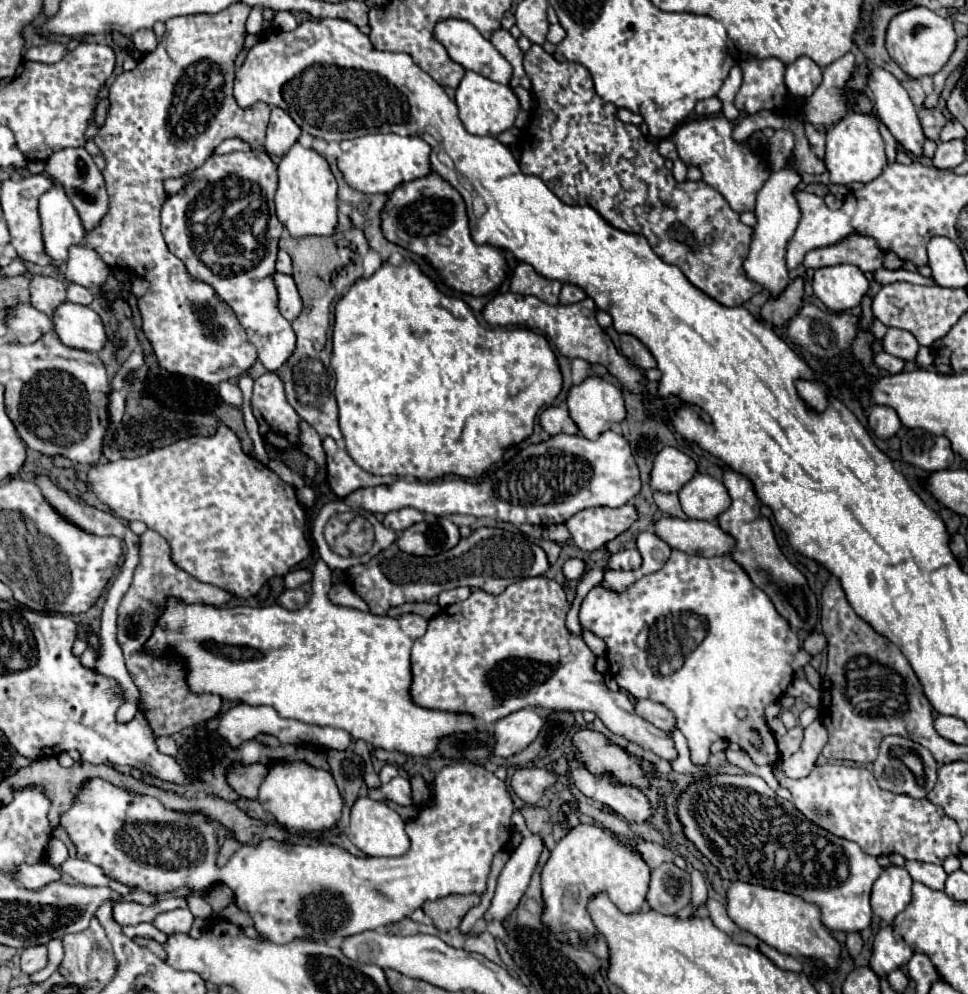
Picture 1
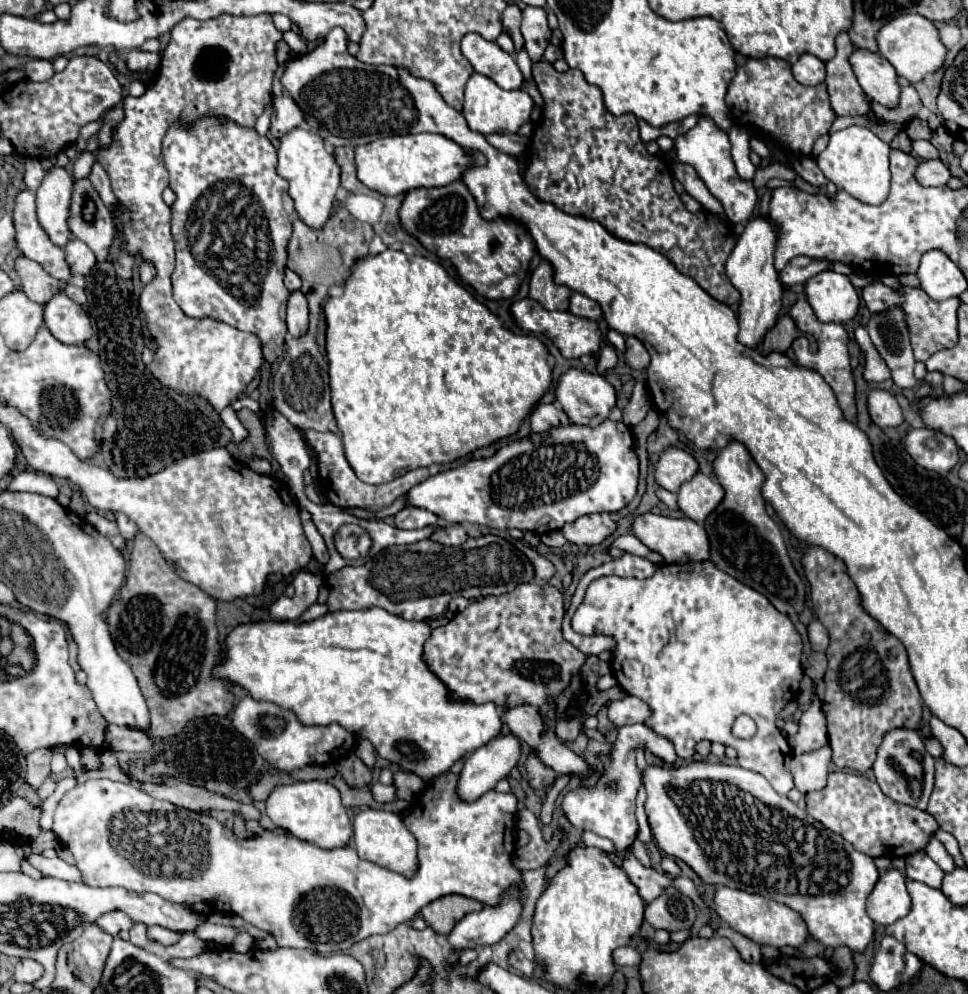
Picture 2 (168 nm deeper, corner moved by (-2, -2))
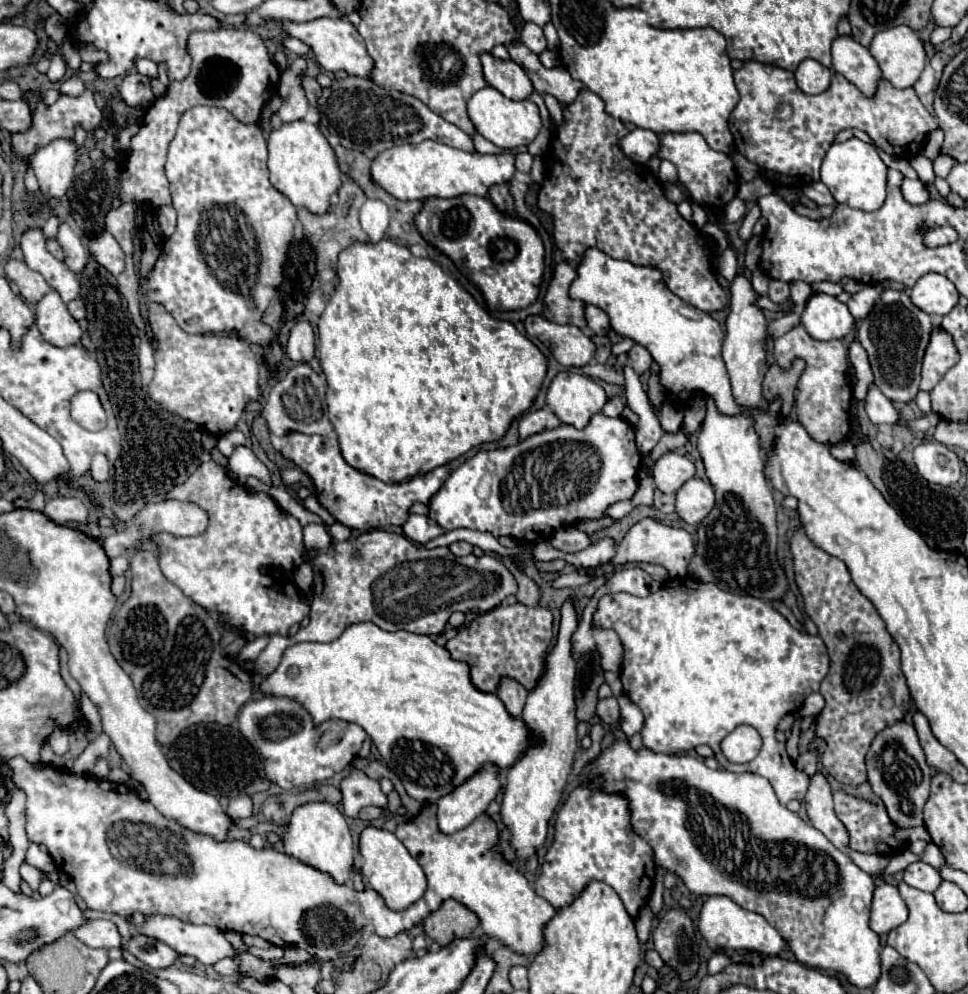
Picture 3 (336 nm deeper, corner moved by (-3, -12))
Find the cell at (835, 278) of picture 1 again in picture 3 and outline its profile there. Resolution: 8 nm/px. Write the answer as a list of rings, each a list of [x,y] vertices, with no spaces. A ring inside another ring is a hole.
[[[814,293],[806,301],[800,321],[818,341],[842,339],[854,329],[854,317],[848,305],[826,293]]]

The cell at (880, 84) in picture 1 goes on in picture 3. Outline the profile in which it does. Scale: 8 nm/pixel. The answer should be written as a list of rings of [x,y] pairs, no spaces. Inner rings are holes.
[[[852,37],[834,39],[832,65],[866,97],[874,97],[874,93],[878,91],[878,83],[882,81],[882,69],[878,69],[878,63],[870,55],[870,51],[856,43]]]

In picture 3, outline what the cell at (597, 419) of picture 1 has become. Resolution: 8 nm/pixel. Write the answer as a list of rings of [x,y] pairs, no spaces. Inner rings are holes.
[[[562,371],[550,383],[546,401],[562,423],[584,429],[590,423],[590,417],[602,411],[608,397],[590,377]]]

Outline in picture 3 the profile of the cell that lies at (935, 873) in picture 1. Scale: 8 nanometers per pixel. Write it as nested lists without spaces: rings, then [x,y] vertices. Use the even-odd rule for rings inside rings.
[[[916,861],[904,869],[904,883],[912,885],[920,891],[934,893],[938,889],[938,885],[942,883],[942,877],[932,865],[928,865],[924,861]]]

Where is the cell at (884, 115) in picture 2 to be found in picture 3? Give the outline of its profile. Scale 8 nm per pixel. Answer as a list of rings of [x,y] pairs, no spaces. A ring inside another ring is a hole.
[[[746,61],[742,69],[734,71],[734,83],[736,89],[740,93],[740,101],[734,107],[732,115],[730,115],[730,133],[734,135],[734,143],[736,149],[748,157],[750,161],[758,163],[760,167],[760,175],[772,183],[774,187],[804,187],[808,183],[814,183],[820,179],[820,163],[828,151],[828,147],[832,145],[832,139],[838,131],[842,129],[860,129],[866,131],[870,135],[870,139],[882,147],[886,153],[896,155],[896,157],[914,157],[920,153],[926,135],[930,131],[934,131],[938,127],[936,119],[924,109],[924,105],[920,103],[918,95],[914,93],[912,87],[908,89],[896,89],[894,85],[890,85],[886,79],[880,81],[878,93],[874,95],[874,99],[864,97],[844,75],[834,75],[830,87],[820,93],[820,95],[806,95],[798,89],[794,75],[786,69],[780,69],[776,65],[766,65],[766,63],[758,63],[758,61]],[[780,103],[790,103],[794,113],[790,121],[778,121],[774,117],[774,109]]]

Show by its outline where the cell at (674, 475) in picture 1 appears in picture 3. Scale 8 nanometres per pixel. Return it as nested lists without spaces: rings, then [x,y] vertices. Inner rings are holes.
[[[664,453],[652,467],[654,485],[668,495],[674,495],[690,477],[694,477],[694,463],[678,453]]]

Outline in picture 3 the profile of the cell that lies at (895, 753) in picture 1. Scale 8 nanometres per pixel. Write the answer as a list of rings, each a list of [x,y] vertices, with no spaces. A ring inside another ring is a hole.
[[[902,721],[880,731],[866,755],[866,765],[868,765],[868,783],[872,785],[872,791],[884,801],[890,819],[898,827],[924,825],[922,809],[930,795],[932,771],[930,765],[926,763],[926,755],[922,753],[914,727]],[[888,745],[894,745],[894,749],[888,751]],[[884,759],[892,759],[892,761],[884,761]]]

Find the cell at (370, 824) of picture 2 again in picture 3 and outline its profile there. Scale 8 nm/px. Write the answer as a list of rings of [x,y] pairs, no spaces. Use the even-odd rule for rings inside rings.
[[[368,825],[366,829],[362,829],[358,845],[360,845],[360,855],[364,859],[364,865],[360,871],[368,879],[370,887],[384,897],[388,907],[406,909],[408,905],[412,905],[416,899],[424,895],[426,891],[424,871],[392,831]]]

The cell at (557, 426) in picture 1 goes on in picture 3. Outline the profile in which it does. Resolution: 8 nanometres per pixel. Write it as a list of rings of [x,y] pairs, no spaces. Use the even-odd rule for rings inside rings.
[[[540,409],[540,411],[530,411],[524,413],[518,425],[520,431],[520,439],[526,439],[534,433],[542,433],[546,429],[556,429],[560,423],[560,419],[550,411],[550,409]]]

